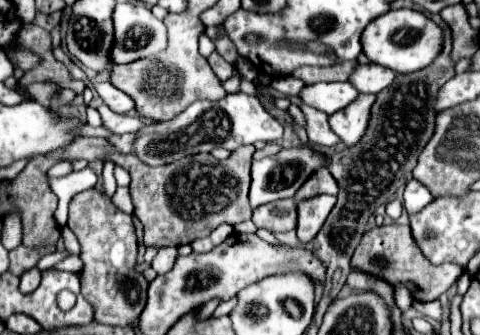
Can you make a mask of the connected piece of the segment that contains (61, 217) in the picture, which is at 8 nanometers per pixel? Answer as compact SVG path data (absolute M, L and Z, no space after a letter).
M83 168L79 172L71 172L63 178L53 178L49 180L49 186L51 190L57 194L59 198L59 208L55 212L55 220L59 226L65 226L67 224L67 212L69 212L69 202L75 194L83 192L83 190L89 190L89 188L95 188L97 186L97 174L91 170L91 168Z

